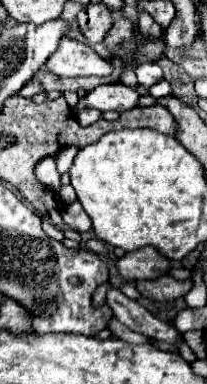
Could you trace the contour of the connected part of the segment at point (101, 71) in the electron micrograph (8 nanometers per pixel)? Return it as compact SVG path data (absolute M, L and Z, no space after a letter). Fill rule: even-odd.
M65 37L59 43L57 51L47 59L47 69L57 77L107 77L111 75L113 65L107 59L99 57L89 45Z

